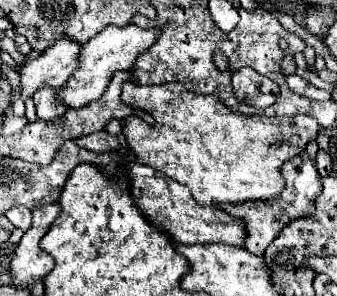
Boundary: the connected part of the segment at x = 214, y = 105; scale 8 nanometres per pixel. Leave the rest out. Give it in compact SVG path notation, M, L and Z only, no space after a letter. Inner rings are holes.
M133 82L123 84L121 100L131 108L141 108L153 114L155 124L125 122L123 134L127 146L135 154L137 162L147 164L183 186L189 186L195 200L203 204L239 204L245 200L271 200L285 188L281 166L297 156L307 142L319 134L319 122L311 116L245 116L233 108L223 106L215 96L201 96L189 92L183 84L163 86L137 86Z

